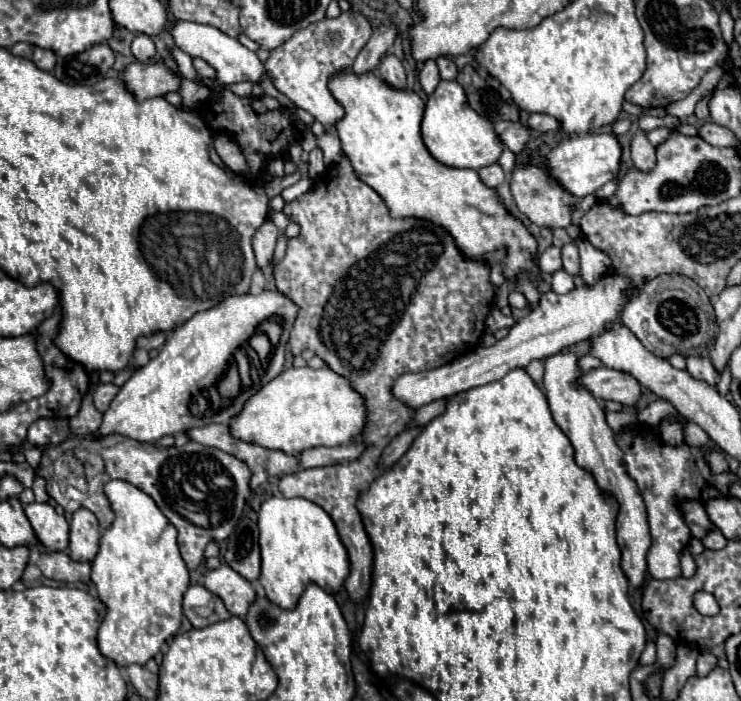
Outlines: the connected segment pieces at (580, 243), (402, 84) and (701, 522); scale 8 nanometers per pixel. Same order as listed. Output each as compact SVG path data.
M578 237L574 243L576 243L578 253L580 253L580 263L582 263L580 273L584 277L584 283L594 283L604 273L610 271L610 259L606 257L606 253L594 249L584 237Z
M394 55L382 57L382 61L378 65L378 73L380 73L382 81L386 81L390 87L406 89L406 71L404 71L402 63Z
M690 499L688 501L680 501L678 507L680 507L682 515L684 515L684 523L688 525L692 537L702 539L706 535L706 531L712 529L712 523L706 517L706 511L704 511L700 501L690 501Z

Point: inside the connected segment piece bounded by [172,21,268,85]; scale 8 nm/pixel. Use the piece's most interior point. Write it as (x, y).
(232, 60)

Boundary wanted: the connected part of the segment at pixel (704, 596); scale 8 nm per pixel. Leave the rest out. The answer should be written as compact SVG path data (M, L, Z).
M696 593L694 595L694 605L702 615L716 615L718 613L718 603L710 593Z

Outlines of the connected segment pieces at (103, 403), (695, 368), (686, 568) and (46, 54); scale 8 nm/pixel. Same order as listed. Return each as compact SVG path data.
M108 383L108 385L98 385L96 391L94 391L94 407L96 407L98 411L106 411L116 393L118 393L118 387L112 385L112 383Z
M686 357L686 371L710 385L716 385L720 381L720 373L712 367L708 357Z
M682 549L682 553L680 553L680 567L682 567L684 577L694 575L694 557L688 553L688 549Z
M36 47L36 49L34 49L34 55L32 55L32 63L34 63L38 69L42 69L42 71L50 71L50 69L54 69L56 55L54 55L50 49Z

